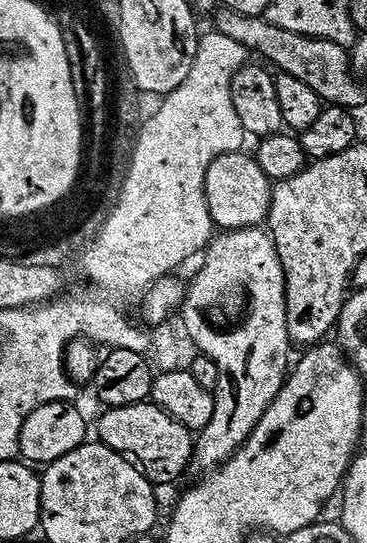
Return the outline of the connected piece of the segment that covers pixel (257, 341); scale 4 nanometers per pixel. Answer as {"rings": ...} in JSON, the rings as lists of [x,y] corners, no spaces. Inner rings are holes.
{"rings":[[[262,226],[258,227],[241,227],[238,229],[227,229],[224,230],[222,233],[216,234],[214,238],[212,238],[211,242],[208,244],[205,250],[205,254],[202,256],[203,264],[200,265],[199,267],[199,272],[196,273],[195,275],[195,280],[192,281],[191,283],[191,288],[188,289],[186,288],[185,291],[185,298],[182,300],[181,303],[181,318],[185,321],[185,329],[189,329],[189,337],[193,337],[195,339],[195,348],[199,350],[200,356],[206,356],[209,359],[211,359],[213,362],[216,363],[217,369],[219,370],[220,376],[225,377],[226,382],[227,379],[229,382],[231,382],[231,387],[233,390],[235,390],[235,395],[231,391],[227,391],[223,395],[221,395],[221,402],[216,406],[215,408],[215,416],[213,417],[213,421],[209,421],[209,425],[207,426],[204,431],[198,432],[197,438],[194,440],[193,443],[193,463],[194,466],[197,468],[198,466],[200,467],[200,472],[206,473],[209,471],[214,471],[216,467],[220,467],[221,464],[226,463],[228,459],[231,458],[231,456],[235,455],[237,452],[239,452],[240,447],[242,447],[243,442],[248,439],[248,437],[253,433],[253,429],[257,426],[257,424],[261,421],[261,417],[265,417],[265,413],[267,412],[268,409],[273,405],[273,401],[275,398],[281,393],[281,389],[283,386],[287,384],[287,376],[289,372],[292,370],[293,367],[293,358],[287,354],[287,330],[286,327],[284,326],[284,310],[283,310],[283,287],[284,287],[284,282],[285,282],[285,272],[281,267],[281,262],[280,258],[277,253],[277,249],[275,248],[274,241],[272,239],[272,236],[268,234],[266,230]]]}

